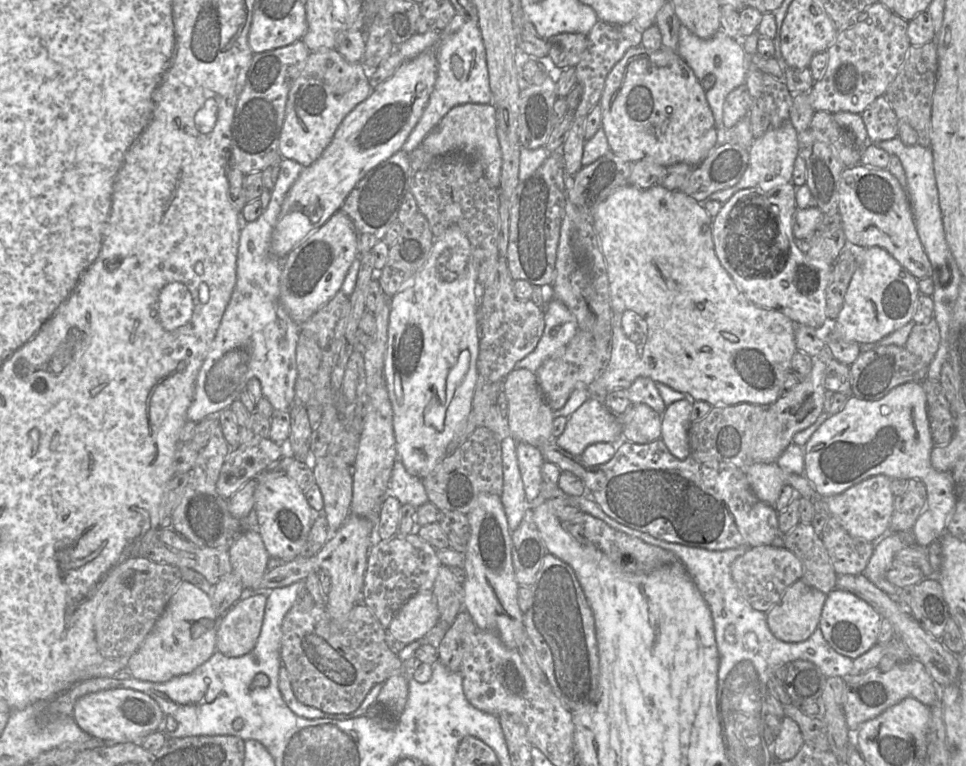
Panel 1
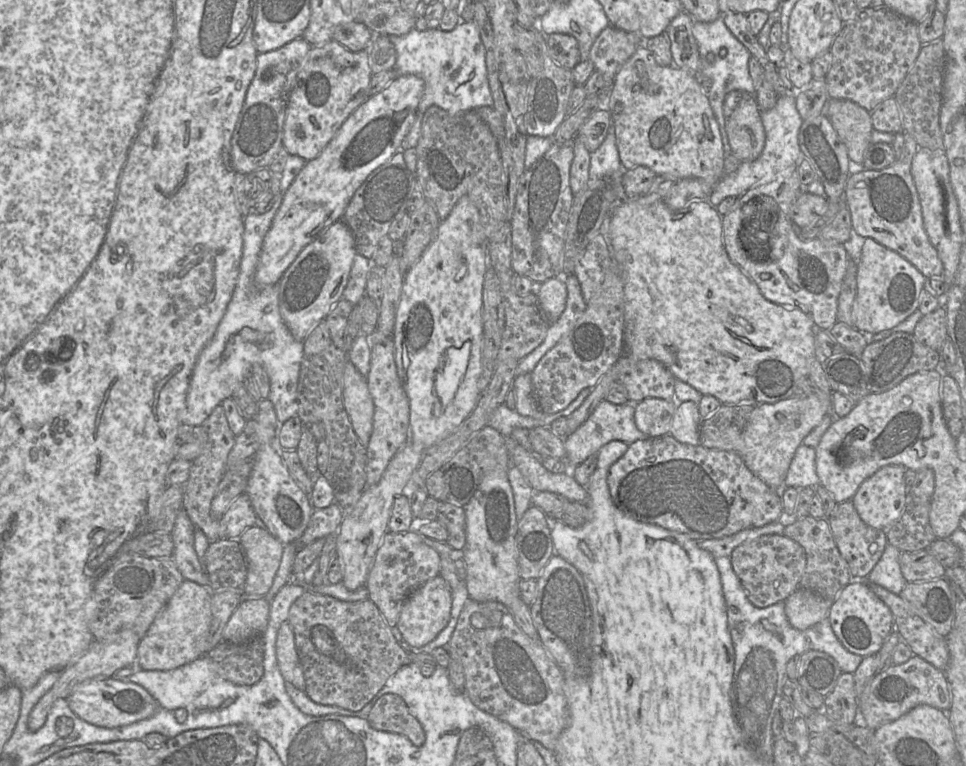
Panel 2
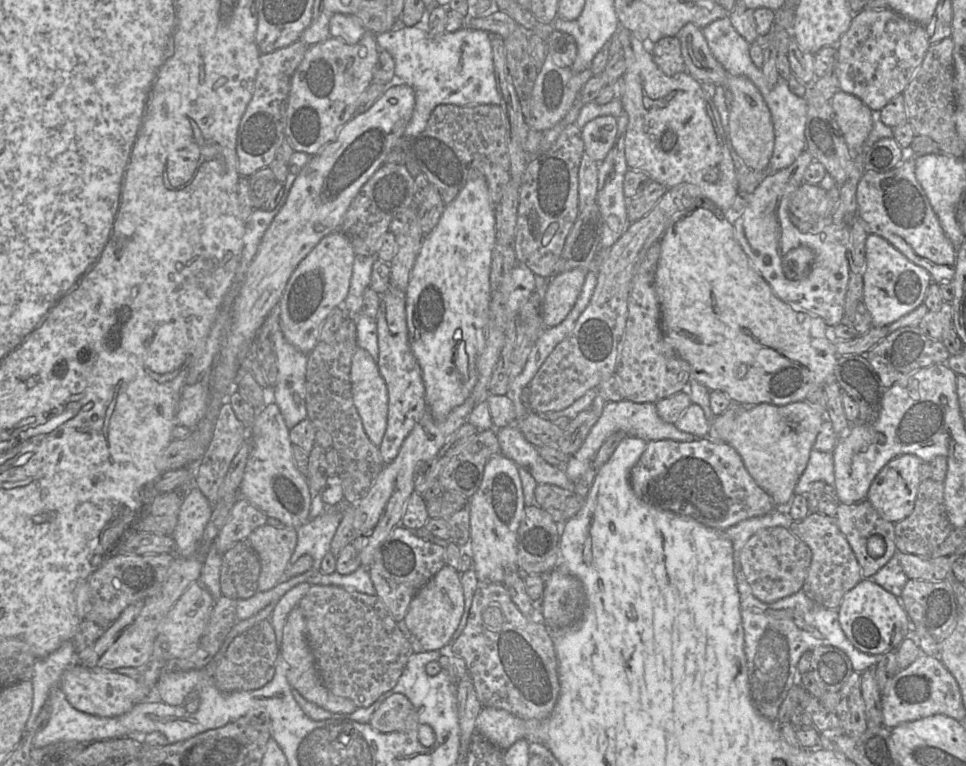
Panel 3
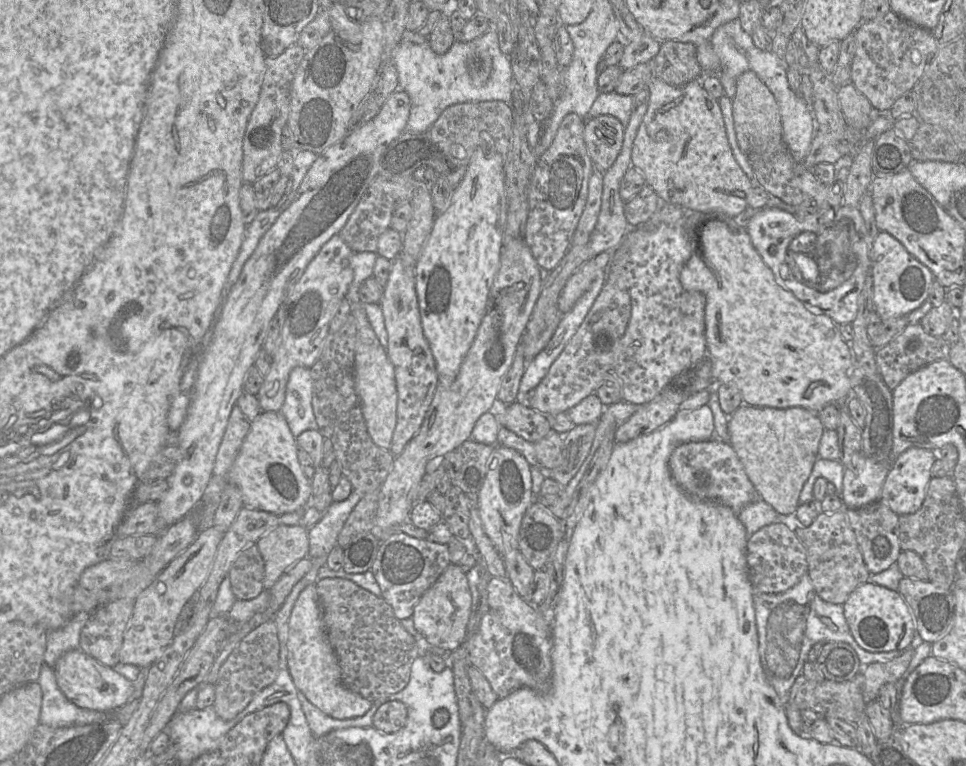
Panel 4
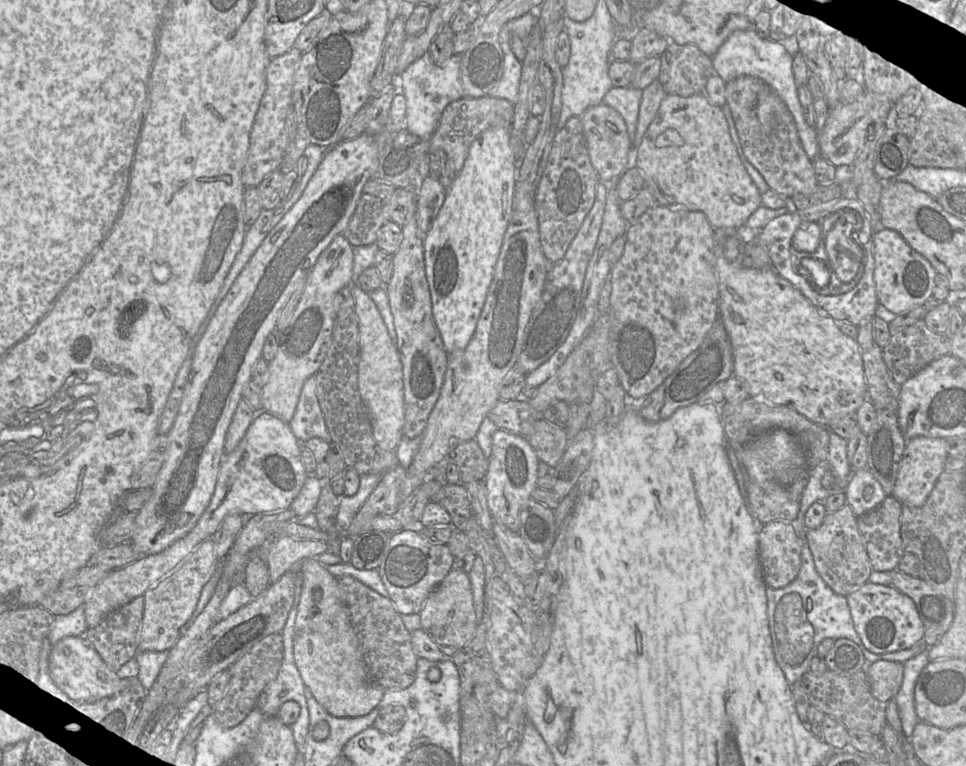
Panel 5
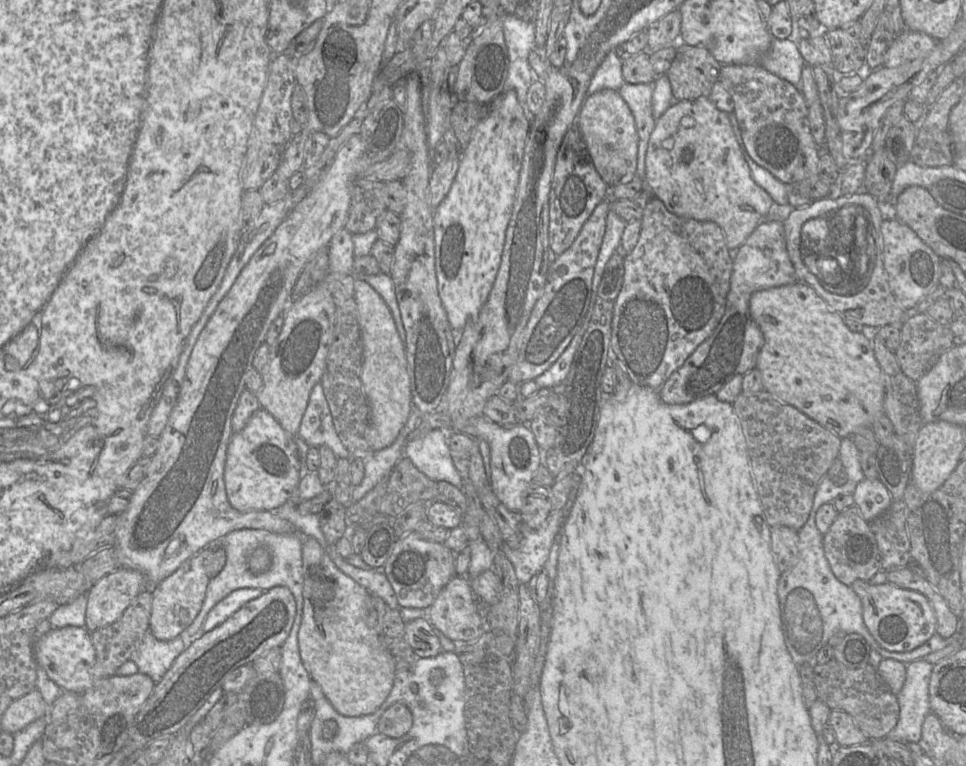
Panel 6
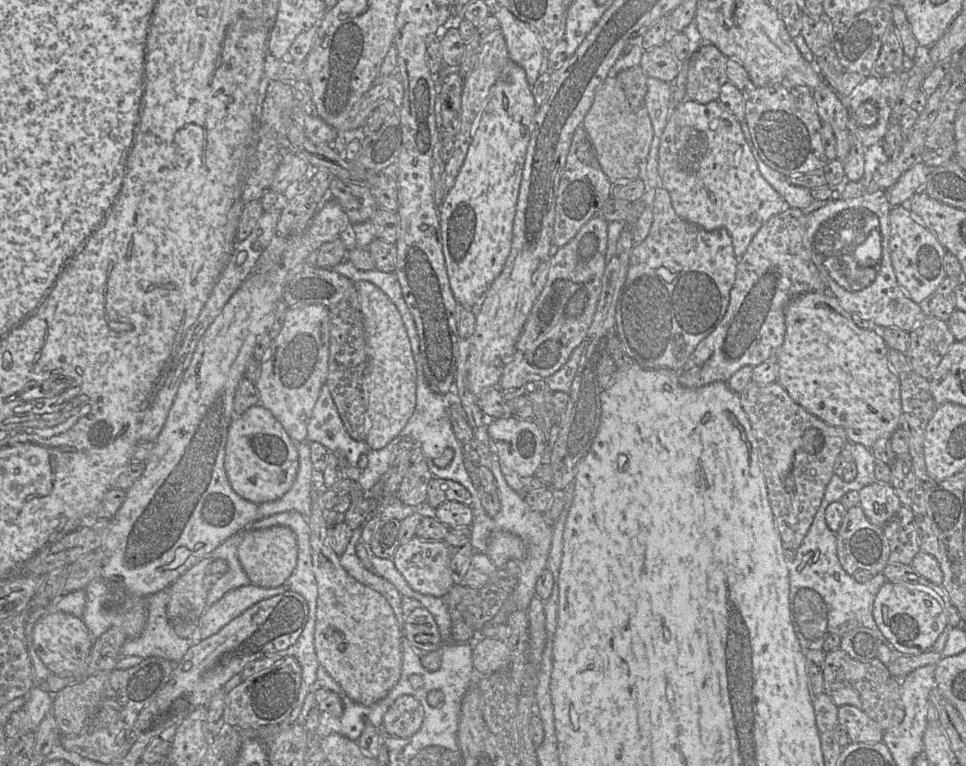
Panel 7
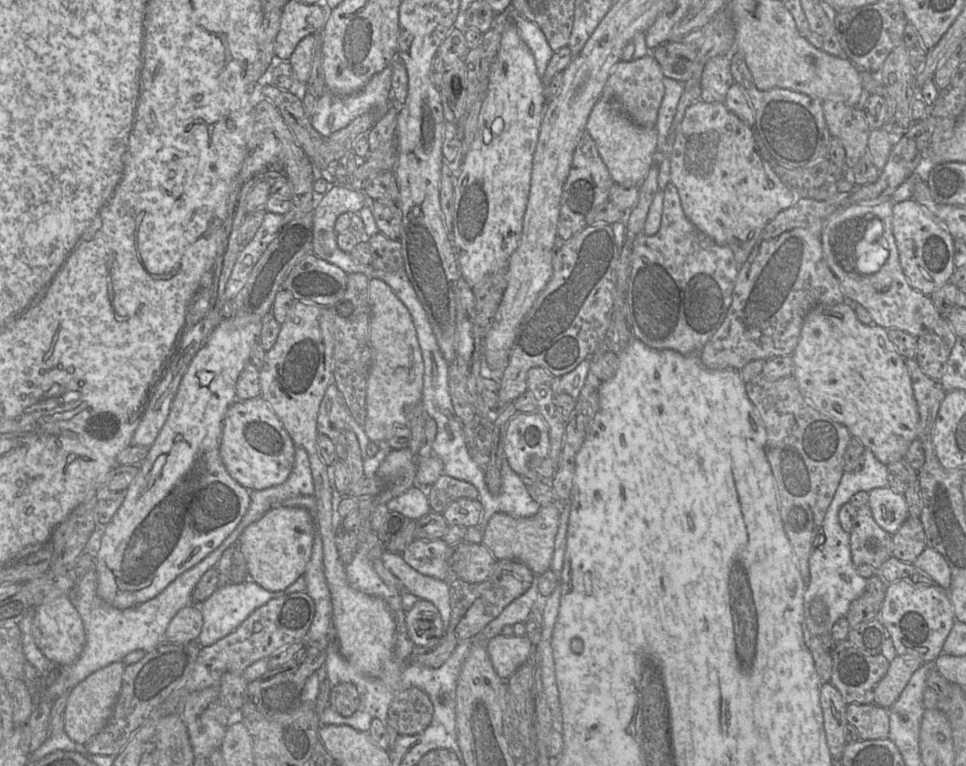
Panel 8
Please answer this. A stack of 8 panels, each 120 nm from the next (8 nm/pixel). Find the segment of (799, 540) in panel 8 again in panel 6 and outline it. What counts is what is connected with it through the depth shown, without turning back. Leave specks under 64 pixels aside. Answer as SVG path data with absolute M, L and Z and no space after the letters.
M768 391L740 393L732 406L745 438L751 478L766 523L801 529L820 481L838 457L841 438Z

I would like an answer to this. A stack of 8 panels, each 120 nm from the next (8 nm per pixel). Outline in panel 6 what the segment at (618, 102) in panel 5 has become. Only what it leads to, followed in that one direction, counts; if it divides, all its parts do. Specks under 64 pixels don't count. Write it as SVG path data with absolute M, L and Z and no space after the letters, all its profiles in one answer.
M625 82L618 89L618 93L627 103L634 116L639 139L637 158L645 158L648 141L656 125L652 109L653 89L653 82L651 84Z

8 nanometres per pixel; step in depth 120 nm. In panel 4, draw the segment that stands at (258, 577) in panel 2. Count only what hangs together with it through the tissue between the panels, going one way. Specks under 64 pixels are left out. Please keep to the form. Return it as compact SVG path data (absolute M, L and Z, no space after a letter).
M279 524L261 536L255 544L264 560L265 590L271 589L294 563L308 556L308 533L301 525Z

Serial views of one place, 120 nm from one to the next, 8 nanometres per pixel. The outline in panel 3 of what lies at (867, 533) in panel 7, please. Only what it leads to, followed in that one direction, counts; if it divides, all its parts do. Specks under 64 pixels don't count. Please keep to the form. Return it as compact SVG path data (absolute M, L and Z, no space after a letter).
M811 512L803 520L792 522L788 529L811 550L811 563L801 590L817 604L838 609L844 595L863 577L855 554L835 517Z

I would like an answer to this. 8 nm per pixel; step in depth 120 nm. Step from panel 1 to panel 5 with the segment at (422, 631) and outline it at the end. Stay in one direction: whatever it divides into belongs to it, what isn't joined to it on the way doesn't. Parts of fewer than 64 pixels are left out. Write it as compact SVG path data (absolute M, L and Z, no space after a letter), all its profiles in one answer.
M452 568L441 583L430 593L419 614L421 629L437 645L452 646L459 650L465 647L472 640L477 627L468 574Z

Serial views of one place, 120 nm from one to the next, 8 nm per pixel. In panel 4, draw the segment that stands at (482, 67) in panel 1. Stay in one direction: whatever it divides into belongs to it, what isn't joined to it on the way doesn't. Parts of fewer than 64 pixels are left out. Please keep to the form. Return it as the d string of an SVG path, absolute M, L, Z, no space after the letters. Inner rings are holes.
M493 29L469 42L456 39L442 55L436 54L427 41L413 43L404 39L393 51L392 63L398 72L399 89L404 90L411 100L411 112L405 129L409 133L427 131L447 107L457 103L499 100L511 104L513 101L511 61L501 52L497 33ZM475 51L487 51L493 61L490 77L480 87L472 84L468 71L469 60Z

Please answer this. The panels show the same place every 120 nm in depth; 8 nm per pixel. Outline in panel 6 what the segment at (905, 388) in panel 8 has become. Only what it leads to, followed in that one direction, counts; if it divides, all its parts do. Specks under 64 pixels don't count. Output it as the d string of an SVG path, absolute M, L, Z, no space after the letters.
M796 282L756 291L751 295L749 311L764 339L756 363L761 372L763 391L794 406L841 439L857 427L871 427L875 418L884 414L884 376L871 341L862 332L851 332L844 319L831 311L812 287Z

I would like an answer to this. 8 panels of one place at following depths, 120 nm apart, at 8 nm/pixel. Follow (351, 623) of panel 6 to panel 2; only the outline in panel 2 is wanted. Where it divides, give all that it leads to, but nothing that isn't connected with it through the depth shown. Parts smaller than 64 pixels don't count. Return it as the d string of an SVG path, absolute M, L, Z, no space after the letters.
M284 621L278 630L276 656L285 682L289 682L299 690L304 691L305 678L295 647L294 633L288 621Z

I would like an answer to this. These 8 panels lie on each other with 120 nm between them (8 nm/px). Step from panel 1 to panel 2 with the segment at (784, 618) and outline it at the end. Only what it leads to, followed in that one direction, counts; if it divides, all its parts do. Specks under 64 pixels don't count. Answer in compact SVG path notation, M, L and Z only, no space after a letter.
M798 588L784 601L784 609L790 625L806 630L827 617L831 600L819 594Z

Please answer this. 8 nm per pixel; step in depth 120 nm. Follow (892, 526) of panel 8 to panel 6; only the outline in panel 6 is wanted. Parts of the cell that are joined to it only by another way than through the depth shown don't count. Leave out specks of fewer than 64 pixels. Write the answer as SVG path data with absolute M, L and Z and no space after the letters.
M863 479L857 486L853 493L855 506L859 508L861 516L866 521L871 521L890 507L892 496L890 495L886 486L879 479Z

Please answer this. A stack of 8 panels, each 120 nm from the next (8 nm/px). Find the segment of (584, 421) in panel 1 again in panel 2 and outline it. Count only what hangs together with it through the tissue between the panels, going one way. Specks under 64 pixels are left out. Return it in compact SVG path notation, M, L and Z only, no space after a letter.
M602 400L583 424L570 435L563 437L568 466L575 467L583 463L589 456L597 455L599 449L610 441L618 440L629 445L637 440L649 438L636 427L634 411L635 404L631 402L617 405Z

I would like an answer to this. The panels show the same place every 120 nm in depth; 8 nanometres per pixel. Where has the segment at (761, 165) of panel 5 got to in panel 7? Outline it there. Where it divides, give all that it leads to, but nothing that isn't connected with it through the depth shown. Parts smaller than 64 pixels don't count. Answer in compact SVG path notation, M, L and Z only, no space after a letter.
M736 59L726 64L728 81L741 92L745 104L745 121L761 160L785 177L811 173L828 163L822 144L822 121L811 89L807 86L773 85L757 87Z

